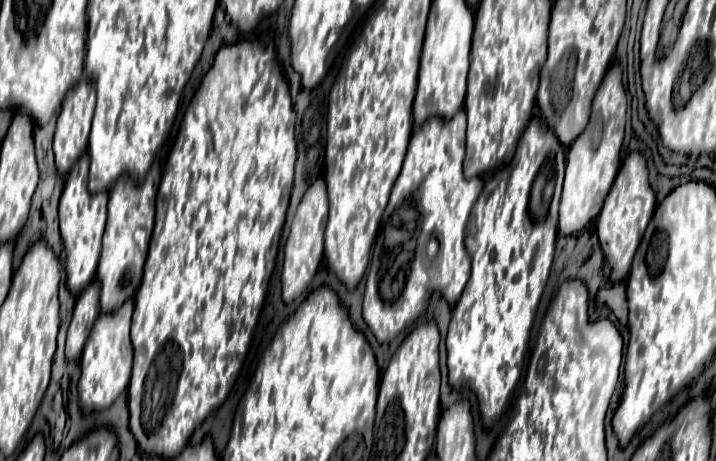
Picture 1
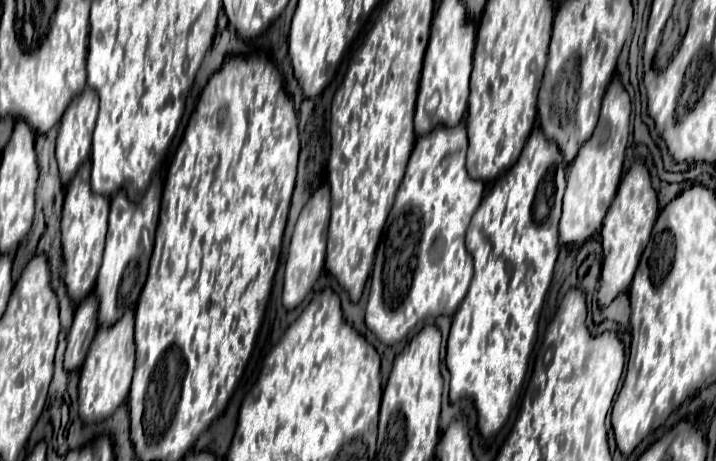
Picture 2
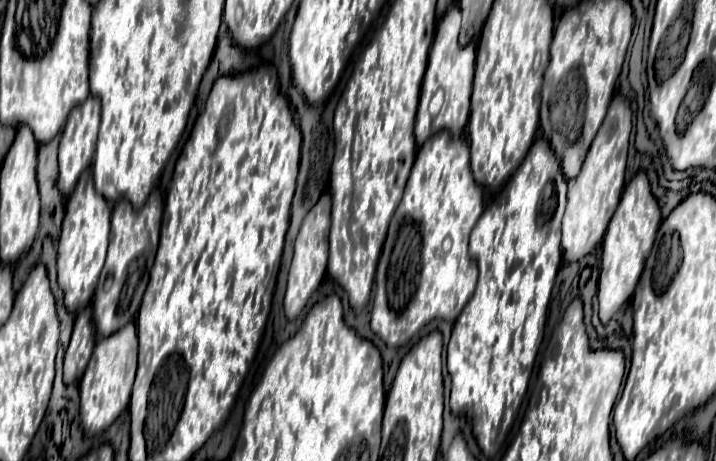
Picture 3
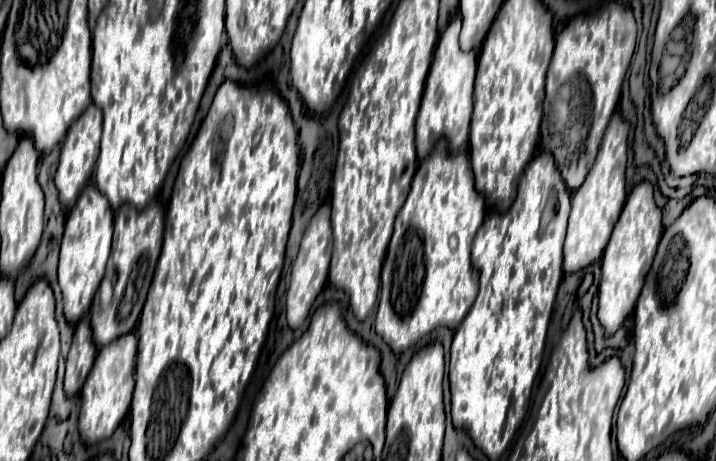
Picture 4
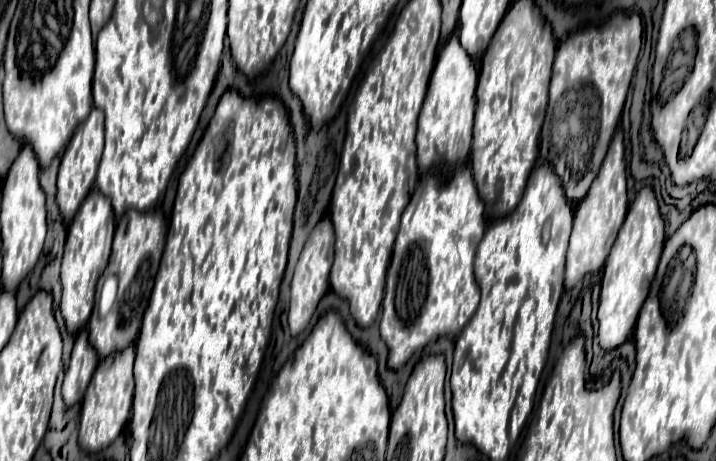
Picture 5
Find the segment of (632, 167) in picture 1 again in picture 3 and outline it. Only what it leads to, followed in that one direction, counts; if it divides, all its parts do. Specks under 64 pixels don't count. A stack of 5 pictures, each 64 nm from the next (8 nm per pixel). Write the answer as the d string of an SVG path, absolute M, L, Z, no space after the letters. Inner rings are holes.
M644 172L636 174L630 184L626 186L622 200L612 216L608 232L602 242L602 268L600 268L600 282L598 282L598 300L600 300L600 320L608 324L614 314L618 314L630 300L644 270L648 252L656 240L656 232L660 226L660 208L656 198L650 192L650 182Z

